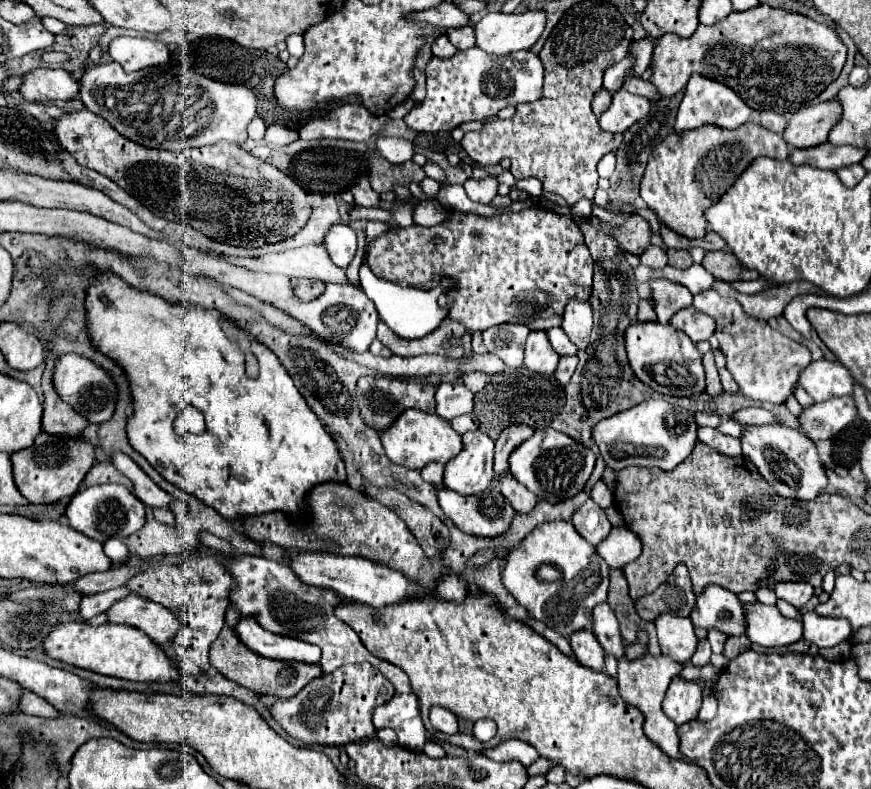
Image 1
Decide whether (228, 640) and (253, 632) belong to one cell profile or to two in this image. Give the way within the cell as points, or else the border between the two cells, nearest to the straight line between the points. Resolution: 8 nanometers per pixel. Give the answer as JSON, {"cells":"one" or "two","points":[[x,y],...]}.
{"cells":"two","points":[[236,629],[240,639],[250,649],[253,649],[253,652],[260,653],[265,658],[282,661],[292,660],[304,662],[305,664],[320,663]]}

